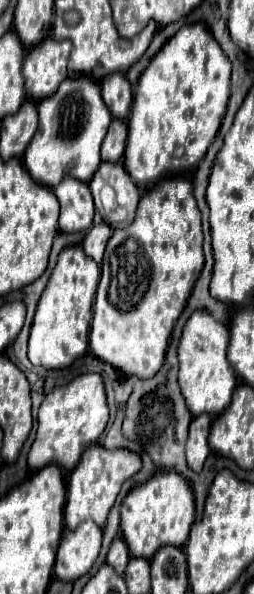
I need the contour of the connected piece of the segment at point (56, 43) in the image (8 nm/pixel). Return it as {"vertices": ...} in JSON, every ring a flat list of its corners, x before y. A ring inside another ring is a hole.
{"vertices":[[46,38,28,52,22,64,22,76,30,98,38,102,38,98,46,98,46,94,54,94,54,90,58,90,60,82,66,78,70,48,72,44,68,40]]}

